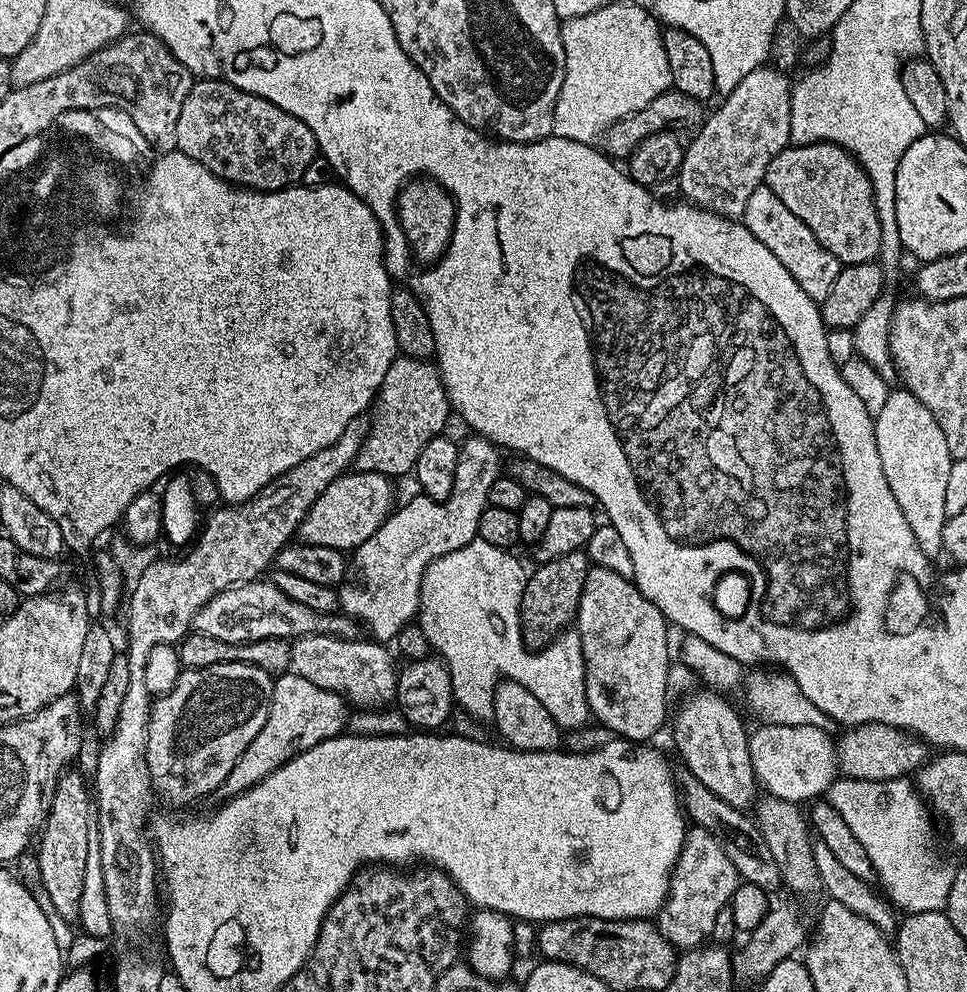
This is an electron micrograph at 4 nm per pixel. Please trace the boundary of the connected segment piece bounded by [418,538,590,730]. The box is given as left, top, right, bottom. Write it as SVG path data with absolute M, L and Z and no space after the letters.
M477 538L450 554L439 556L424 572L422 578L418 613L420 629L426 634L433 653L443 660L448 668L453 701L459 707L461 704L469 712L465 712L469 717L492 716L496 686L503 678L526 686L526 690L530 690L530 694L534 694L534 698L538 698L538 702L542 702L542 706L550 710L561 729L580 728L590 720L580 633L564 630L556 636L554 642L539 650L533 650L524 643L520 603L523 598L526 569L520 565L519 558L512 555L516 554L506 548L490 546L490 542Z

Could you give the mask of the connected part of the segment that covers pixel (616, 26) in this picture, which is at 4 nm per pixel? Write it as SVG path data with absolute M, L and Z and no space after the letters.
M610 2L606 6L602 6L598 10L594 10L585 16L574 16L565 19L560 26L562 34L562 46L566 54L566 66L564 67L564 81L562 82L562 90L558 94L558 102L554 106L554 122L552 123L552 135L563 136L566 130L572 134L584 134L580 132L597 132L603 133L611 124L617 120L626 118L630 114L634 114L638 110L642 110L646 106L650 106L650 102L654 102L654 98L658 98L663 92L672 88L672 75L670 74L670 62L666 62L666 50L664 49L664 32L657 20L648 12L642 10L642 6L638 6L634 2L628 4L616 4Z

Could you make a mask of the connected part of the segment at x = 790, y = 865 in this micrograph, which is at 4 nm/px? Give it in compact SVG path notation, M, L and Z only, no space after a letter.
M764 794L757 799L754 805L754 819L760 835L763 836L766 846L770 850L770 858L774 862L774 866L778 866L781 885L785 889L788 887L796 896L821 895L818 866L814 866L814 850L812 849L814 838L810 833L810 820L805 809L799 804L791 804L785 800L779 800L777 796Z

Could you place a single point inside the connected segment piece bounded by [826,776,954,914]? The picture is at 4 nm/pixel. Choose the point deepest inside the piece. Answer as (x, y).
(890, 817)

